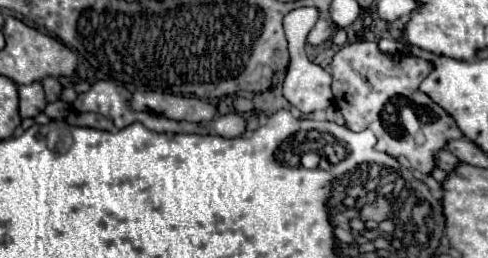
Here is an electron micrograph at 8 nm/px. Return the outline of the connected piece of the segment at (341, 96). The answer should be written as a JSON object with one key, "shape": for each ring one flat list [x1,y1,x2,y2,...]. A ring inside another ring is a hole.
{"shape":[[365,38,345,44,331,60,333,100,343,114,347,128,353,132,363,132,367,128,377,130,377,148,391,158,405,160,409,170,419,176,433,170,433,154,437,150,451,138,463,136,453,118,419,90,421,80,429,72,429,62,401,52,385,54,379,50,377,42]]}

